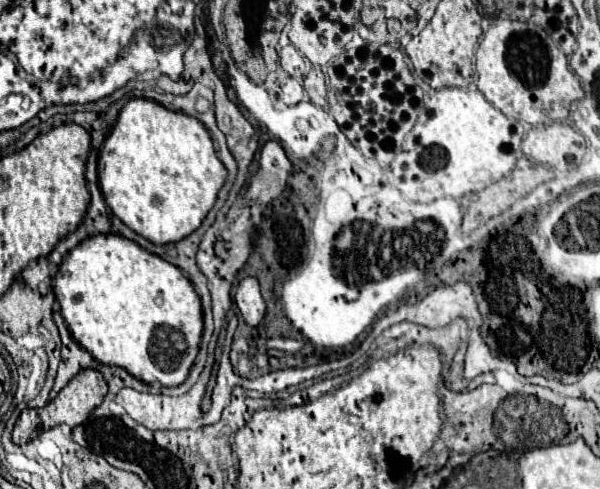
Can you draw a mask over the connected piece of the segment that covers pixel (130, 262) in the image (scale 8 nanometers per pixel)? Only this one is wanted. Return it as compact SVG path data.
M95 234L79 242L61 262L53 278L53 290L61 304L61 314L79 342L97 362L125 368L141 382L159 382L163 386L179 386L185 382L189 368L199 352L203 314L201 300L189 278L163 258L149 254L139 244L119 234Z

